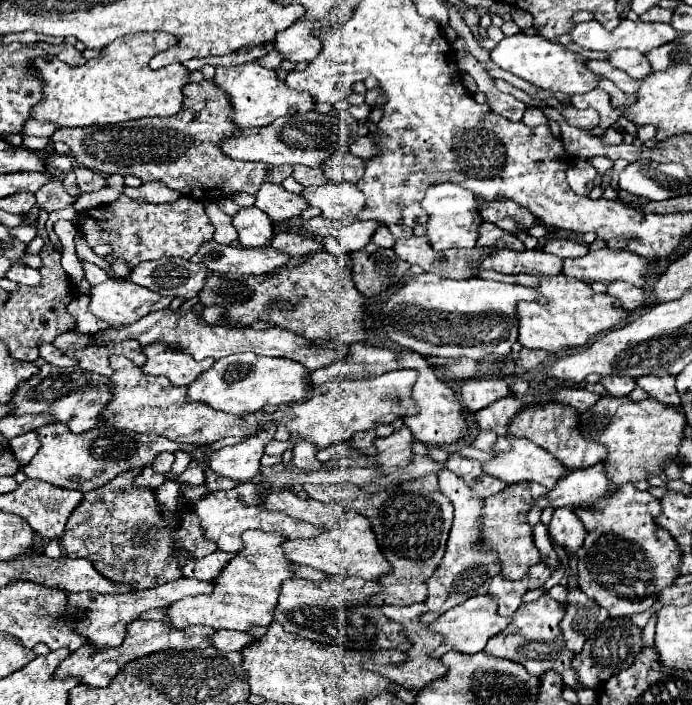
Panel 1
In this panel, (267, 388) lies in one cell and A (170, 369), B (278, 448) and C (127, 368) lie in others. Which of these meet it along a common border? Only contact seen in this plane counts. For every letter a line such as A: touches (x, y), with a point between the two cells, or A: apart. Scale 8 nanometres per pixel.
A: touches (201, 374)
B: apart
C: touches (208, 404)

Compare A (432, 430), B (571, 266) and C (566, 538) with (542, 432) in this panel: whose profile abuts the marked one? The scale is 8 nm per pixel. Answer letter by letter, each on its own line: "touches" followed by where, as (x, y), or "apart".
A: apart
B: apart
C: apart

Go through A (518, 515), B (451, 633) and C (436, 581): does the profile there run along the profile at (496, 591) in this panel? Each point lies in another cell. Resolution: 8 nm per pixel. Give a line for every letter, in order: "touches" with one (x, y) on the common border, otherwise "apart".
A: touches (512, 579)
B: touches (497, 606)
C: touches (490, 583)

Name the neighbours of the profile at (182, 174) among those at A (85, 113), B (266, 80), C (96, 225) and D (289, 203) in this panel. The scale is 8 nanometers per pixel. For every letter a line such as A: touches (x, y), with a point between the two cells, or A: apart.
A: touches (132, 119)
B: touches (229, 102)
C: touches (193, 198)
D: touches (265, 183)

